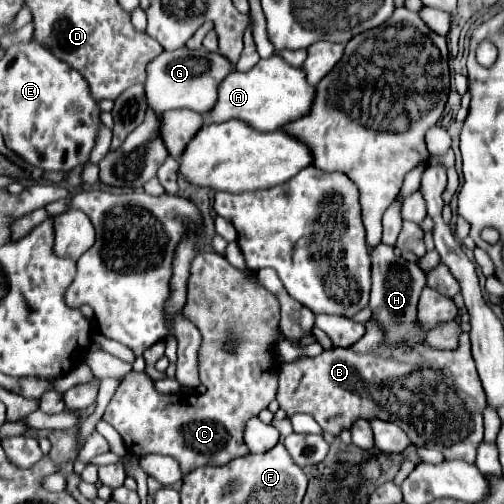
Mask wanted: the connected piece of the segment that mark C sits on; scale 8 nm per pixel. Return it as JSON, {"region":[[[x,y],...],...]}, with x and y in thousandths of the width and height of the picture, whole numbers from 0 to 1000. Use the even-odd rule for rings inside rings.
{"region":[[[391,502],[379,522],[379,550],[371,565],[371,597],[367,597],[367,629],[375,629],[395,657],[403,661],[403,696],[399,696],[399,756],[411,768],[403,784],[323,784],[308,772],[304,752],[292,740],[260,736],[248,744],[232,780],[216,796],[204,831],[240,863],[252,899],[290,903],[335,903],[355,915],[359,938],[375,942],[383,931],[403,923],[446,923],[458,911],[482,907],[494,899],[482,875],[486,835],[510,827],[514,815],[530,812],[530,804],[546,792],[550,776],[550,724],[542,716],[538,688],[546,685],[550,645],[554,645],[554,597],[542,581],[534,581],[510,554],[510,546],[494,534],[462,530],[446,510],[431,502]],[[462,665],[470,673],[466,700],[446,700],[442,681]]]}

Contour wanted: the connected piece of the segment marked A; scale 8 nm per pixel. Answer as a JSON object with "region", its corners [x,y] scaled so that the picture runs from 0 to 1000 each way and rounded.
{"region":[[[554,109],[538,117],[518,117],[490,145],[458,141],[431,173],[431,208],[403,224],[407,244],[438,244],[454,236],[474,236],[510,260],[546,260],[558,248],[601,232],[625,192],[625,173],[605,161],[601,137],[569,129]]]}

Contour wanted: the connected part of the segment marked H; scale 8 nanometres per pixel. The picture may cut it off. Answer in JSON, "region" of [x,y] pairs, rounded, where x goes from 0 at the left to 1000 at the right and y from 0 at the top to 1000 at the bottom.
{"region":[[[752,482],[736,494],[736,597],[732,609],[740,617],[740,637],[752,641],[760,653],[760,685],[788,688],[788,685],[851,685],[863,692],[903,692],[907,669],[915,661],[915,649],[907,637],[887,637],[855,657],[843,653],[827,637],[827,597],[835,585],[835,573],[843,569],[843,542],[835,530],[808,522],[800,510],[788,510],[784,494]]]}

